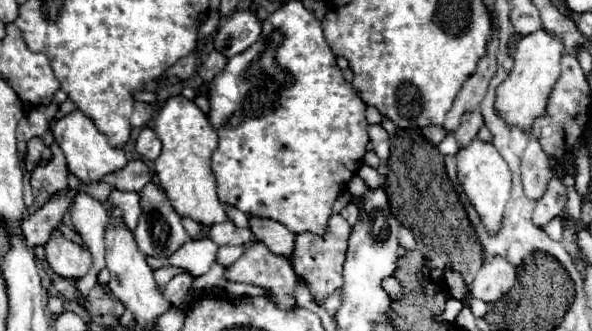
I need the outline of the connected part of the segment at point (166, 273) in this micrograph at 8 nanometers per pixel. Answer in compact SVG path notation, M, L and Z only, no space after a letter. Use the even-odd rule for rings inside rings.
M173 266L163 267L154 271L155 280L159 286L159 290L163 292L165 284L167 284L173 276L181 272L187 271Z

